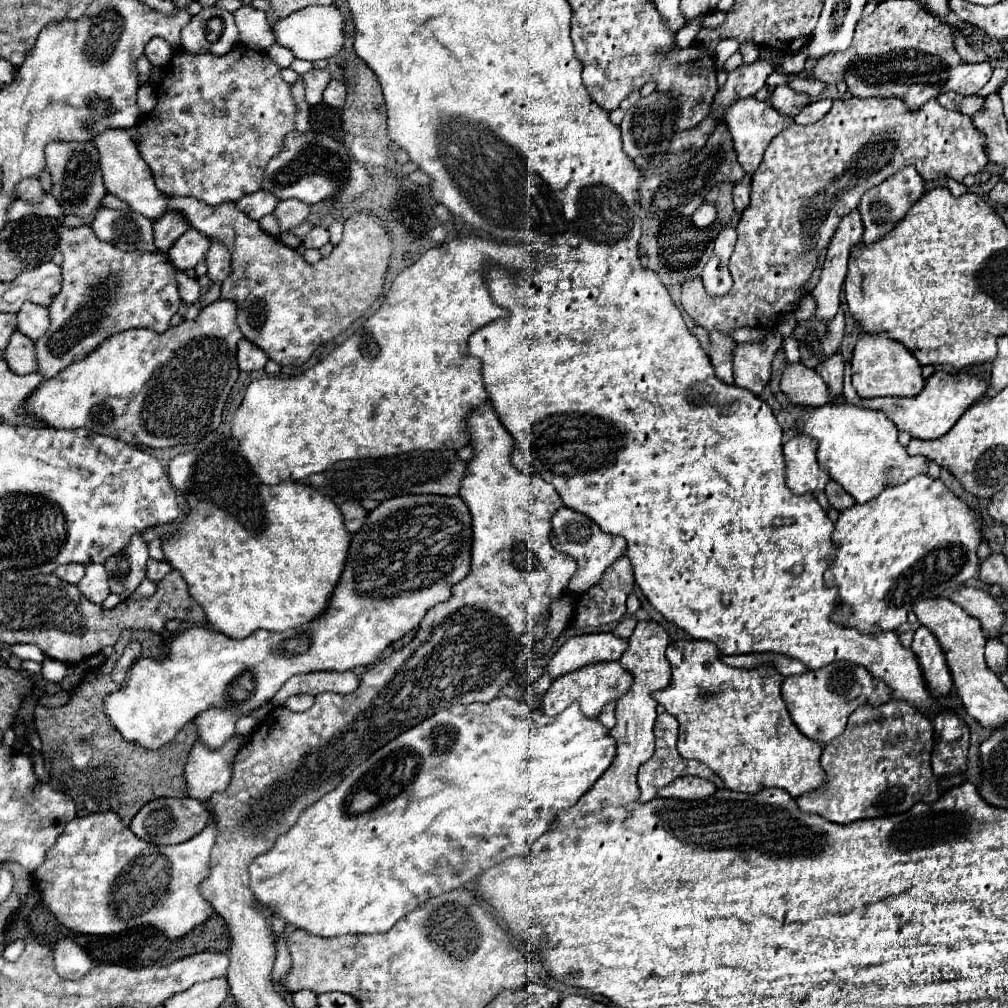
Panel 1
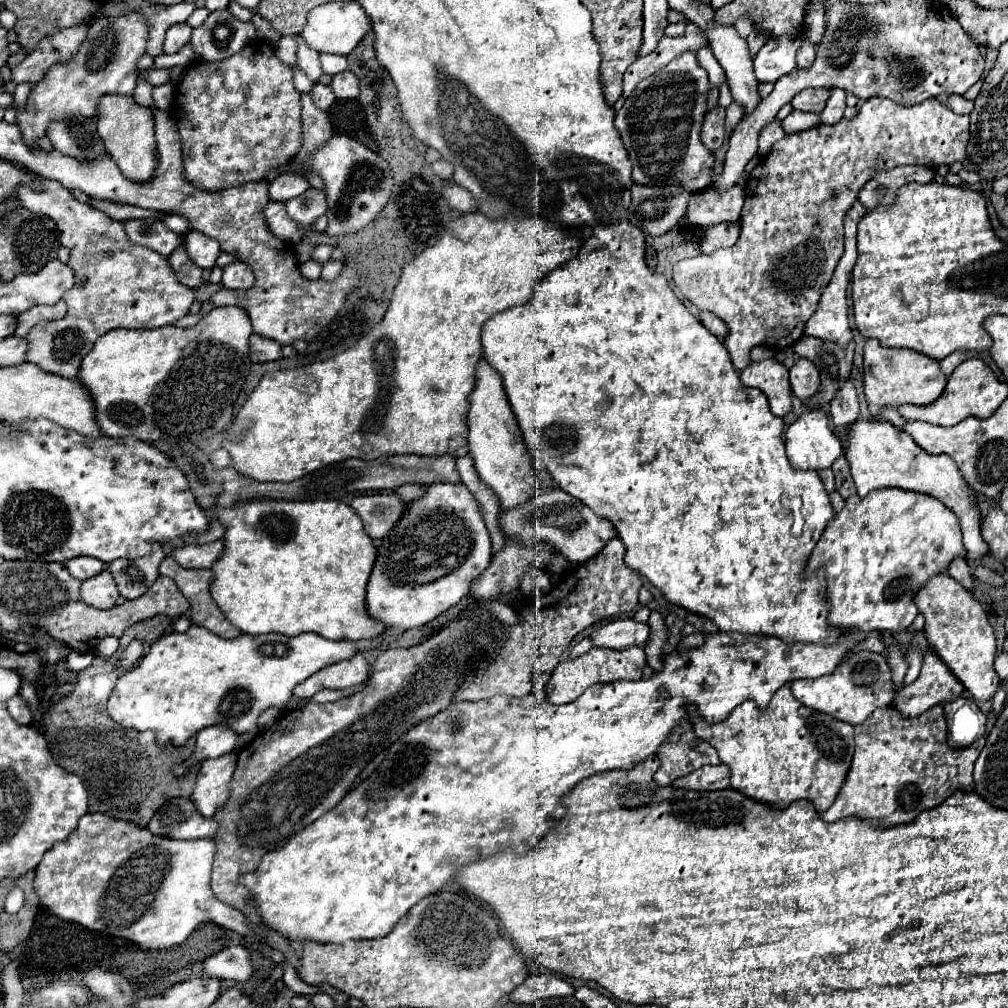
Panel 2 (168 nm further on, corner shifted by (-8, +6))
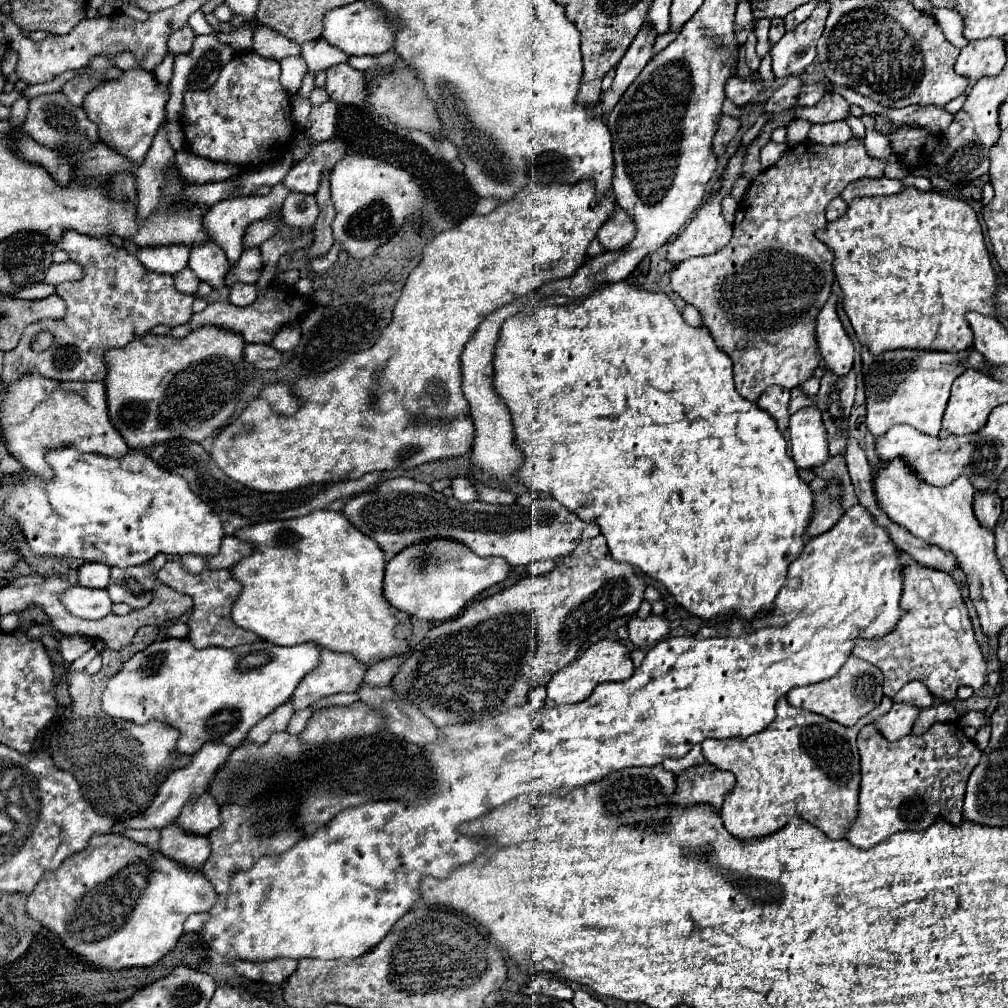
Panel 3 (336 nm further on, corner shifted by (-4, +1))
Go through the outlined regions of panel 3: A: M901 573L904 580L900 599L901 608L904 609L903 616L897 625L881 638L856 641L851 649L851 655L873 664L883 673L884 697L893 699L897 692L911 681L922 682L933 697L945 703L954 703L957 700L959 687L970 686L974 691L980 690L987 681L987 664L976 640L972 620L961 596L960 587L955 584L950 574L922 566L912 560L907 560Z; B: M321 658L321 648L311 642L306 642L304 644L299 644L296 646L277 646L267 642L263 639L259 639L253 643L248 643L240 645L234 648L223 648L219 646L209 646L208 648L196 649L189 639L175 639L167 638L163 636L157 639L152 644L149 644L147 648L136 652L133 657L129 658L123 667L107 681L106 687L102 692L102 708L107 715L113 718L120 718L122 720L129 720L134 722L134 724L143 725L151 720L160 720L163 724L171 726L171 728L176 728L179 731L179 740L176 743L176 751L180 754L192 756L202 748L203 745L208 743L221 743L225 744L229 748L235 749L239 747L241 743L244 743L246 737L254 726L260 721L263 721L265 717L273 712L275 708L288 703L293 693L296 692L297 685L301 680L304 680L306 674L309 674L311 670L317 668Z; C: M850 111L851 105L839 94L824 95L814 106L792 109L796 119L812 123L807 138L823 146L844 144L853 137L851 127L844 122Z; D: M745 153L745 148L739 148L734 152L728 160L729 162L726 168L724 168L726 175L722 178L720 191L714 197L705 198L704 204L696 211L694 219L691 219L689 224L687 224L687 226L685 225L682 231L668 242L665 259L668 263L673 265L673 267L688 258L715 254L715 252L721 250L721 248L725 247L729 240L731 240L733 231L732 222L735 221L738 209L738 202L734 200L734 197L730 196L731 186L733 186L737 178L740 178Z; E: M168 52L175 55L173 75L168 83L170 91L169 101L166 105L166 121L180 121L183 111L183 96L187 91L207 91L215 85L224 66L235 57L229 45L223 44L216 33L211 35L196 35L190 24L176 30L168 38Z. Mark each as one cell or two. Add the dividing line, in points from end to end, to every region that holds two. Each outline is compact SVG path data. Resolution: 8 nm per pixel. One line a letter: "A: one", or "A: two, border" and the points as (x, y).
A: one
B: one
C: two, border (843, 121), (841, 119), (812, 124)
D: two, border (729, 195), (725, 195), (722, 198), (720, 213), (731, 224)
E: two, border (196, 35), (187, 51), (175, 55)

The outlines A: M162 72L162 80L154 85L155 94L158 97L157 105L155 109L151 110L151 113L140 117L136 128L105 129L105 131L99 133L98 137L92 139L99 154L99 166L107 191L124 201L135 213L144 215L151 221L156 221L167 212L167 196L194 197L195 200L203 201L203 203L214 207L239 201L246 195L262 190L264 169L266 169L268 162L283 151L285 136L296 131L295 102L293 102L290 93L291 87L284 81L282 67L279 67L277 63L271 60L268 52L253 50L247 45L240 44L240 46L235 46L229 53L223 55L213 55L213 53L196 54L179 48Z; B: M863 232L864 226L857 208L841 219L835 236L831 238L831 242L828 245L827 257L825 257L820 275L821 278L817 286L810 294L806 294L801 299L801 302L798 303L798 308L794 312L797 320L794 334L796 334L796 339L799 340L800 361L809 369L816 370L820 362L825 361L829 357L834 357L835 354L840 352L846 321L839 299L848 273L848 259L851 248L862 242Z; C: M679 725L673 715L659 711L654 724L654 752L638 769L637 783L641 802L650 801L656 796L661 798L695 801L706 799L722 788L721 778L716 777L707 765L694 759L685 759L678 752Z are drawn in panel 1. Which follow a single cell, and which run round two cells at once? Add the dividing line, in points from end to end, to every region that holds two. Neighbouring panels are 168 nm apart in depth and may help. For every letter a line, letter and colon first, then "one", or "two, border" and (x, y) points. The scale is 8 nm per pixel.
A: two, border (136, 128), (138, 131), (137, 145), (140, 155), (152, 172), (154, 184), (166, 196)
B: two, border (810, 294), (815, 303), (814, 317), (820, 322), (829, 322), (840, 308)
C: two, border (717, 788), (709, 778), (687, 774), (679, 776), (662, 786), (656, 792), (657, 795)

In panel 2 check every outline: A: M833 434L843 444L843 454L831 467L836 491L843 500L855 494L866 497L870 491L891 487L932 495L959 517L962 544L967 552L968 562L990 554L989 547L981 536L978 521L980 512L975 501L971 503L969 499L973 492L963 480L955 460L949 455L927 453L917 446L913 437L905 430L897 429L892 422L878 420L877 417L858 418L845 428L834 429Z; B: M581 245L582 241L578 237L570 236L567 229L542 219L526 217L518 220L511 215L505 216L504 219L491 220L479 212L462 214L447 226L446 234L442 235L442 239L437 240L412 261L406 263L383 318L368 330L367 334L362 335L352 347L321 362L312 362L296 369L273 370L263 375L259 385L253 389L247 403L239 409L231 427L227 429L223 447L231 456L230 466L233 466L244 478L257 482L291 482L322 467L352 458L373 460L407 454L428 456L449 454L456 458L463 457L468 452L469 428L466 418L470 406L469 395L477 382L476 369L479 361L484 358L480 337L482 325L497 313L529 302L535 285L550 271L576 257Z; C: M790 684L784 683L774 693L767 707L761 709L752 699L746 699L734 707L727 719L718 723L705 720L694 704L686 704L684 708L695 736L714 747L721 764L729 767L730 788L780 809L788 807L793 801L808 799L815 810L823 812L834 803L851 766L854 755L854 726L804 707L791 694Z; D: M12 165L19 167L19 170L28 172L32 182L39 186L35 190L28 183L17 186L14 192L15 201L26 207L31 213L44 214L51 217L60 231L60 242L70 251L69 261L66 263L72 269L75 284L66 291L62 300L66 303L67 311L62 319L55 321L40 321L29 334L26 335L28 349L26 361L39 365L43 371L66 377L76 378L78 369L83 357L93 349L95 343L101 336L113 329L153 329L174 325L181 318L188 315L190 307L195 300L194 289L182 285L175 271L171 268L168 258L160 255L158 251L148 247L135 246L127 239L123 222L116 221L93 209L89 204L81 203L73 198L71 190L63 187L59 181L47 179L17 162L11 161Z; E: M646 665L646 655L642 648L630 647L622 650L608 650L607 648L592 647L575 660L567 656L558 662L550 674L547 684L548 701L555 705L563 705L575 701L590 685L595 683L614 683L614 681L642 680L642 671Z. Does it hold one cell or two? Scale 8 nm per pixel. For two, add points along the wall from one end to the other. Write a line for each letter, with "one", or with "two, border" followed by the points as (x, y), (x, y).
A: two, border (843, 453), (850, 473), (857, 493)
B: one
C: one
D: one
E: one

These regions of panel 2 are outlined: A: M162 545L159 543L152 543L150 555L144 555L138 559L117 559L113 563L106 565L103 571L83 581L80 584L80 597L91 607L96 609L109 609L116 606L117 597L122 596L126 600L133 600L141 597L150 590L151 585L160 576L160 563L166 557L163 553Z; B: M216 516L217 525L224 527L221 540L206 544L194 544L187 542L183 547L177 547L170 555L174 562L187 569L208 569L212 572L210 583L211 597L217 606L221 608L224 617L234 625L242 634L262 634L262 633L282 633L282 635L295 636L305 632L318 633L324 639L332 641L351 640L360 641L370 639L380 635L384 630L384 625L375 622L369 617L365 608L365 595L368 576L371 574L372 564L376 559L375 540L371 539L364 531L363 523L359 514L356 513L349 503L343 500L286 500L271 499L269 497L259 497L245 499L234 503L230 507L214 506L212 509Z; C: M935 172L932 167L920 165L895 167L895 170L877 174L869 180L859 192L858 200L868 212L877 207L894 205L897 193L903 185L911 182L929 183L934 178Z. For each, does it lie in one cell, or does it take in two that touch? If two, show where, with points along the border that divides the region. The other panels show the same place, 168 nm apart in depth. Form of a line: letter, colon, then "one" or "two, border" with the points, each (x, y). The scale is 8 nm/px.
A: two, border (108, 565), (110, 575), (120, 595)
B: two, border (220, 540), (222, 548), (210, 564), (210, 568)
C: one

